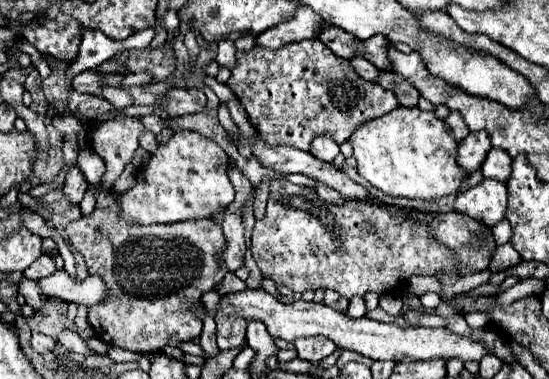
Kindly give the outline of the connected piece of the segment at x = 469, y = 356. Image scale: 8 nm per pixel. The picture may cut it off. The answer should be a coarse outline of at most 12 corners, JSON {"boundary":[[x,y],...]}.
{"boundary":[[266,290],[222,296],[222,314],[292,342],[328,336],[372,360],[480,360],[488,350],[444,328],[350,318]]}

